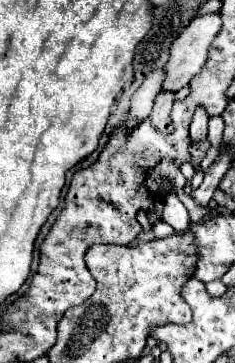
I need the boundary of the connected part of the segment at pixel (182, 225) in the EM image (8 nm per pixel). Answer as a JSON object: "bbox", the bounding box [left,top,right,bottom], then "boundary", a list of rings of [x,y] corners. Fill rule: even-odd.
{"bbox":[163,195,189,233],"boundary":[[[167,195],[165,197],[165,209],[163,209],[163,221],[167,221],[177,233],[183,233],[189,229],[189,211],[187,207],[179,201],[179,197],[173,197],[173,195]]]}

